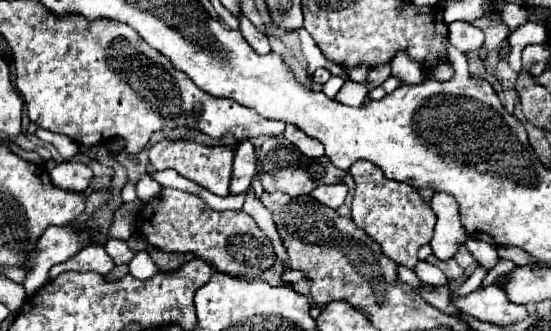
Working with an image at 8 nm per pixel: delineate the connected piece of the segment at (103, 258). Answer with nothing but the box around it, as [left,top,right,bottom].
[48,244,114,280]

